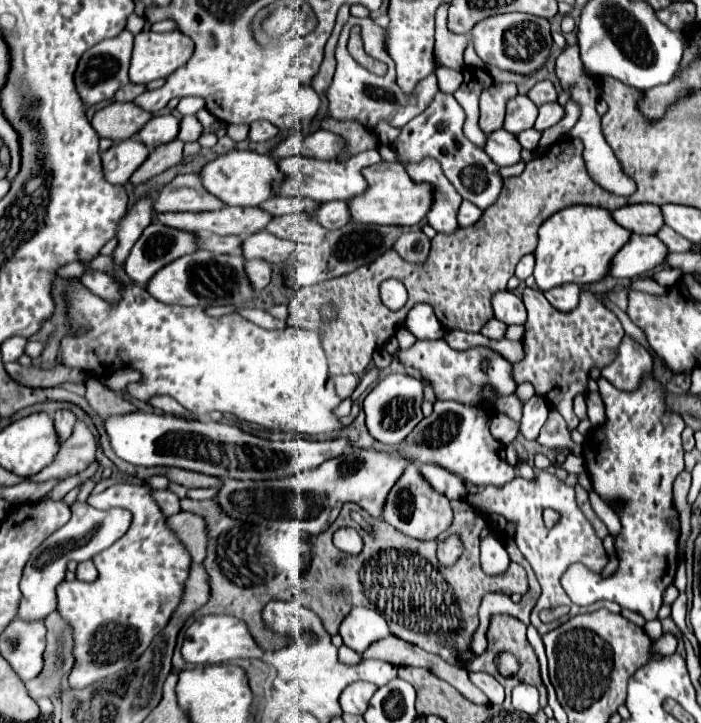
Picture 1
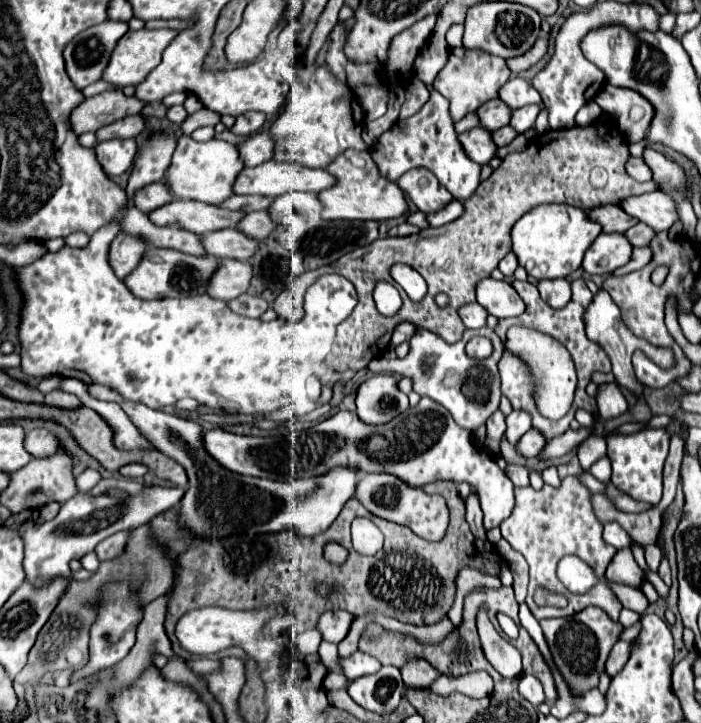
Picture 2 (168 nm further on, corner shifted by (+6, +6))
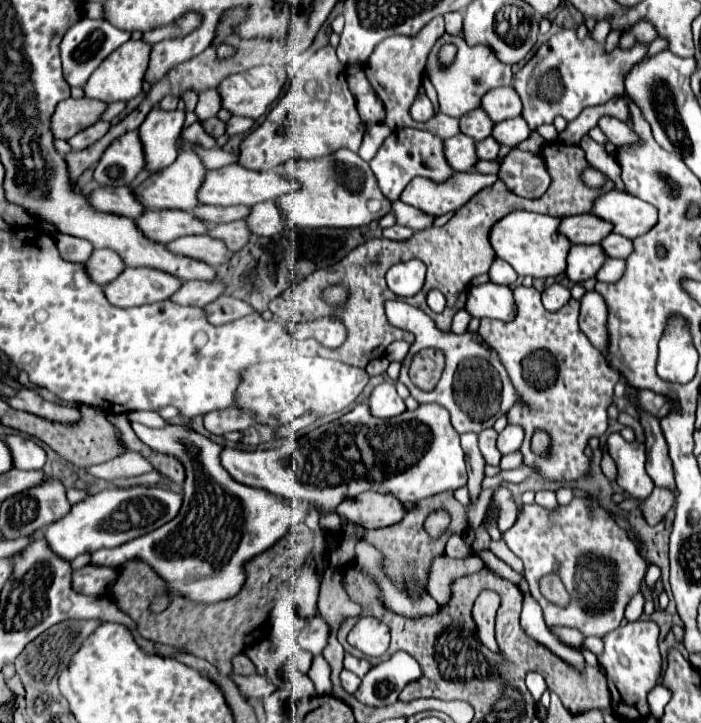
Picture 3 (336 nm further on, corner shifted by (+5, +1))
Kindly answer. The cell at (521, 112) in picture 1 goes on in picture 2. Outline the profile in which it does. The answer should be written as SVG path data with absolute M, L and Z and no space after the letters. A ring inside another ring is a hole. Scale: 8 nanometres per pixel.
M496 99L486 101L484 105L480 105L480 107L476 109L476 115L478 115L478 119L480 119L480 125L482 125L484 129L488 129L488 131L496 131L496 129L508 125L510 113L512 113L512 111L510 111L502 101L496 101Z

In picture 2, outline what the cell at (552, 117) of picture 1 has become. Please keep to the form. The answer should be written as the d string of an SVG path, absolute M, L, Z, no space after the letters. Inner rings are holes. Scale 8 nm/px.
M528 105L528 107L514 109L512 115L510 115L510 123L508 123L508 125L510 125L516 133L524 133L524 131L532 129L538 113L540 113L540 105Z

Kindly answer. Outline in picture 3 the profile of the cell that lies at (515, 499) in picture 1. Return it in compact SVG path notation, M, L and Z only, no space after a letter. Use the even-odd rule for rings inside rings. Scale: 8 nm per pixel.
M575 496L567 506L557 506L557 510L523 504L517 522L503 534L503 540L523 560L531 596L541 604L547 626L577 628L585 636L605 636L609 630L619 628L625 606L639 592L639 582L647 568L627 532L589 496ZM545 574L559 574L563 580L571 594L567 608L557 608L539 594L537 582Z

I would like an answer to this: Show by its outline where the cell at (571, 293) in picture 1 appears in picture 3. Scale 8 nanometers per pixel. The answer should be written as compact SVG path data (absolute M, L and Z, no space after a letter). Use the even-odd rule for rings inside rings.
M553 284L553 286L543 290L543 306L549 312L557 312L559 308L563 308L569 302L569 298L571 298L569 290L561 284Z

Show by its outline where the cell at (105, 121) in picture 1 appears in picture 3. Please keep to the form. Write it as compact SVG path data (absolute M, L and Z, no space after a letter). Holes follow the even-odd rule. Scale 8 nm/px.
M67 98L65 102L57 104L57 110L53 114L53 134L55 138L69 140L73 134L93 126L93 122L99 122L105 114L107 104L93 98Z

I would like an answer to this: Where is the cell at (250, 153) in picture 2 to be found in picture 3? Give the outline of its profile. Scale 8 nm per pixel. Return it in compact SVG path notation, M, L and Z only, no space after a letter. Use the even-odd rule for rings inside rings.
M195 146L203 158L203 164L213 170L213 168L221 168L221 166L229 166L229 164L239 164L239 154L231 154L231 152L225 152L225 150L219 150L219 148L201 148L201 146Z

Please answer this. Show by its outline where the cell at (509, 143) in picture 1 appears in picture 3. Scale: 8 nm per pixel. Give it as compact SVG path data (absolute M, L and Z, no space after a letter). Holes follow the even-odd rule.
M457 134L449 140L445 140L445 156L453 170L457 172L469 172L477 164L477 152L473 150L475 142L473 138L465 138L465 134Z

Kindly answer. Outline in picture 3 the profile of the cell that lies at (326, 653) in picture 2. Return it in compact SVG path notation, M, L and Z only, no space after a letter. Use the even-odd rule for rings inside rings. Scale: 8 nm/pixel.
M343 670L343 672L341 672L341 684L343 684L343 688L345 688L349 694L353 694L353 692L359 688L361 680L359 680L359 678L357 678L353 672Z

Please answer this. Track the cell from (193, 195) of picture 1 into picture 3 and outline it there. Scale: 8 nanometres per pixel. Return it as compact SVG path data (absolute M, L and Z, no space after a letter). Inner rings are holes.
M129 186L99 188L89 194L89 200L101 212L113 212L113 214L121 214L133 220L137 220L145 212L145 206L141 206L141 202L133 198L133 188Z

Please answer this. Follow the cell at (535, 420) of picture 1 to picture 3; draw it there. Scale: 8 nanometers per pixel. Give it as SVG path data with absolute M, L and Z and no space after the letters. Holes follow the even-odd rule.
M509 424L497 438L497 448L501 450L501 454L509 454L521 448L521 442L525 438L525 432L521 430L521 426L517 424Z

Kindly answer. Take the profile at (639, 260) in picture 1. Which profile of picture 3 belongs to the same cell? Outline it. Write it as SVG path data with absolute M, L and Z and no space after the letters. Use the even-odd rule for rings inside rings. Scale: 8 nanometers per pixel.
M599 244L593 246L573 246L567 256L567 278L573 282L585 282L595 278L601 266L607 262L605 250Z

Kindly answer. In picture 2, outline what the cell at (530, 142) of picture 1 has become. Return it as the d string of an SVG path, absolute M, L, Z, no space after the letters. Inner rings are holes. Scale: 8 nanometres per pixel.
M500 127L492 133L492 141L496 143L496 147L506 147L514 137L516 137L516 131L512 131L512 127Z

